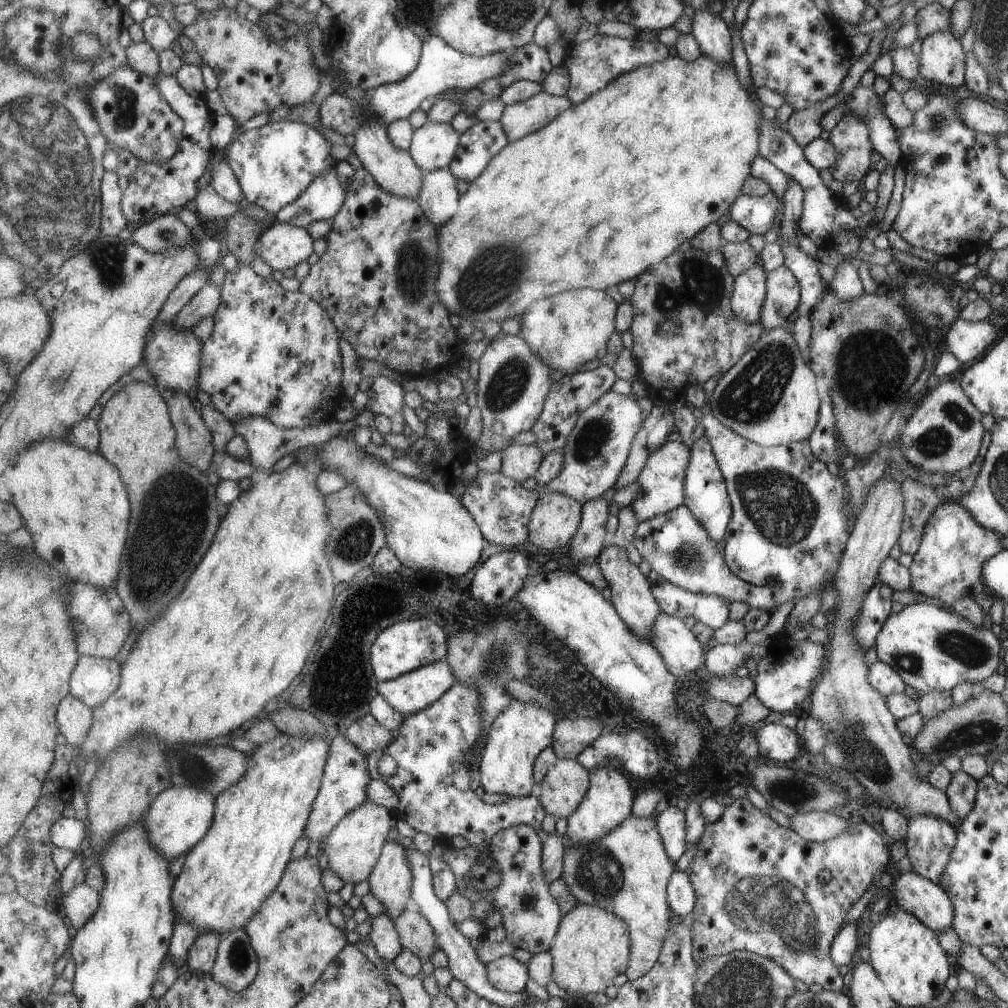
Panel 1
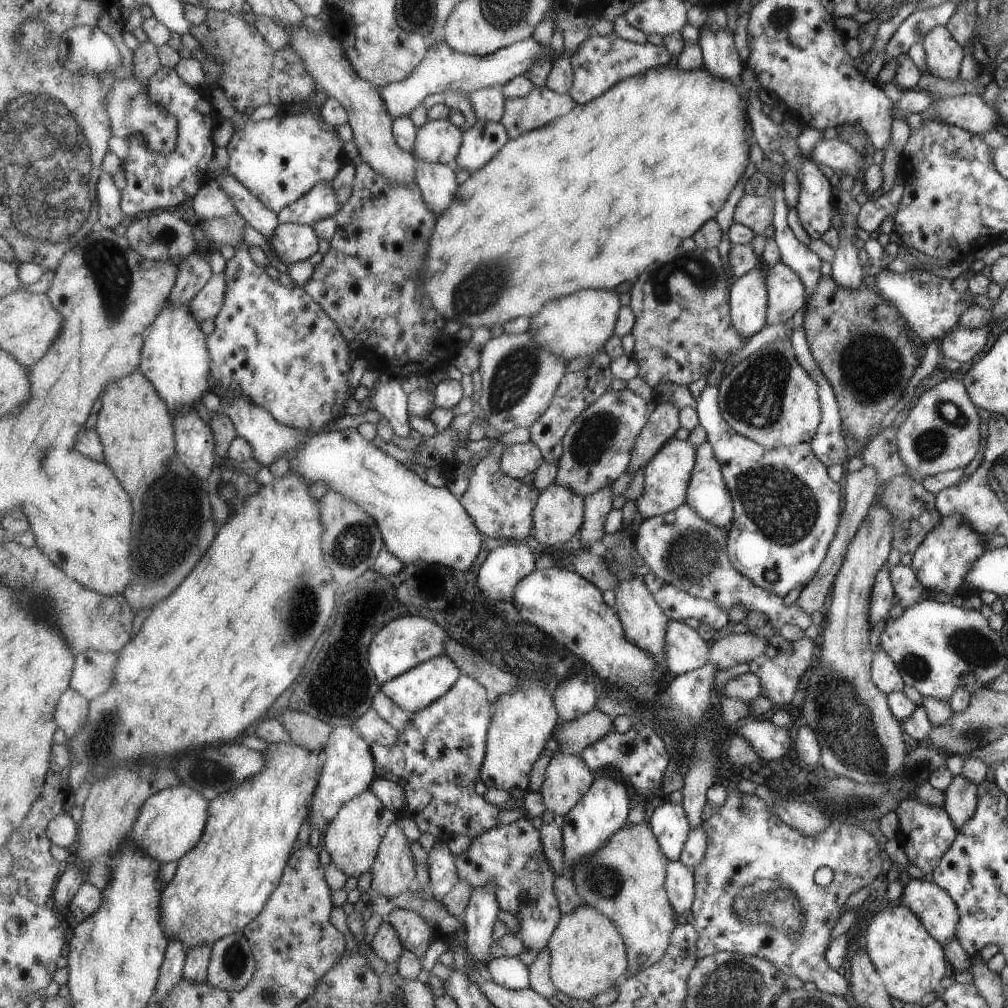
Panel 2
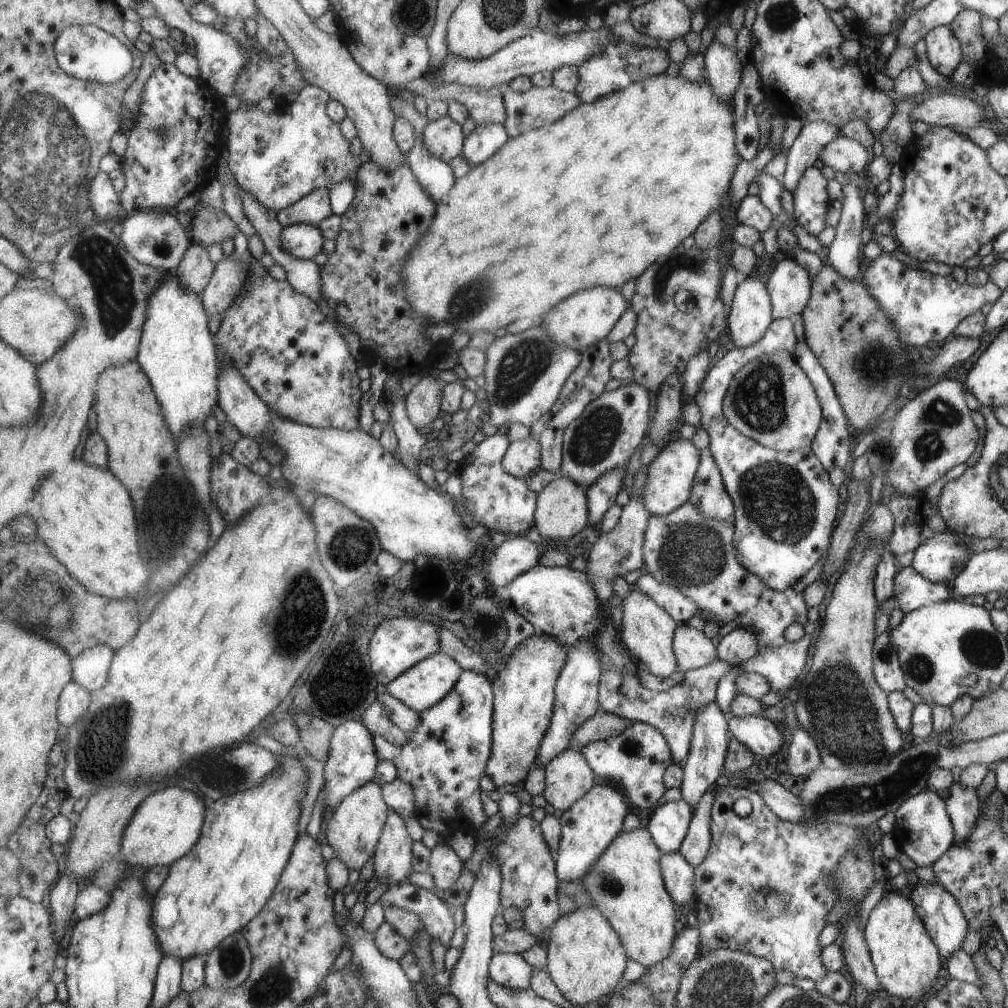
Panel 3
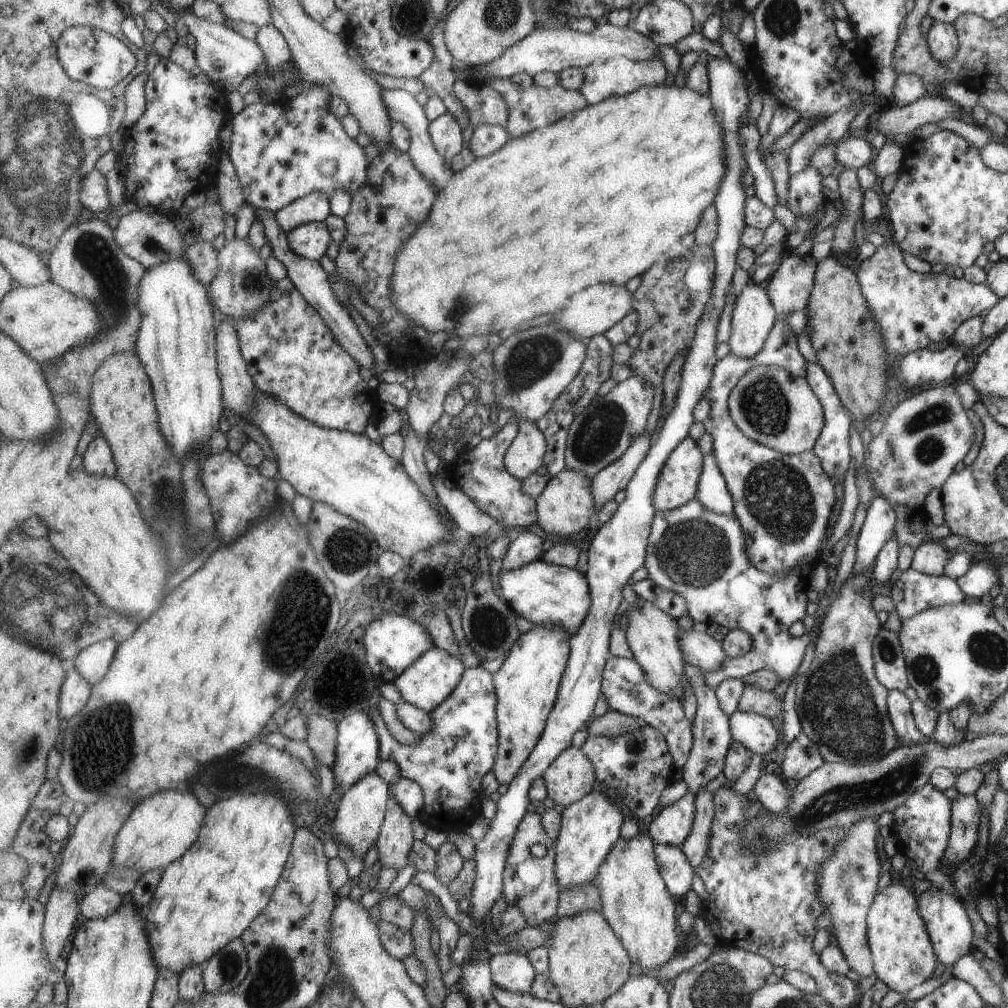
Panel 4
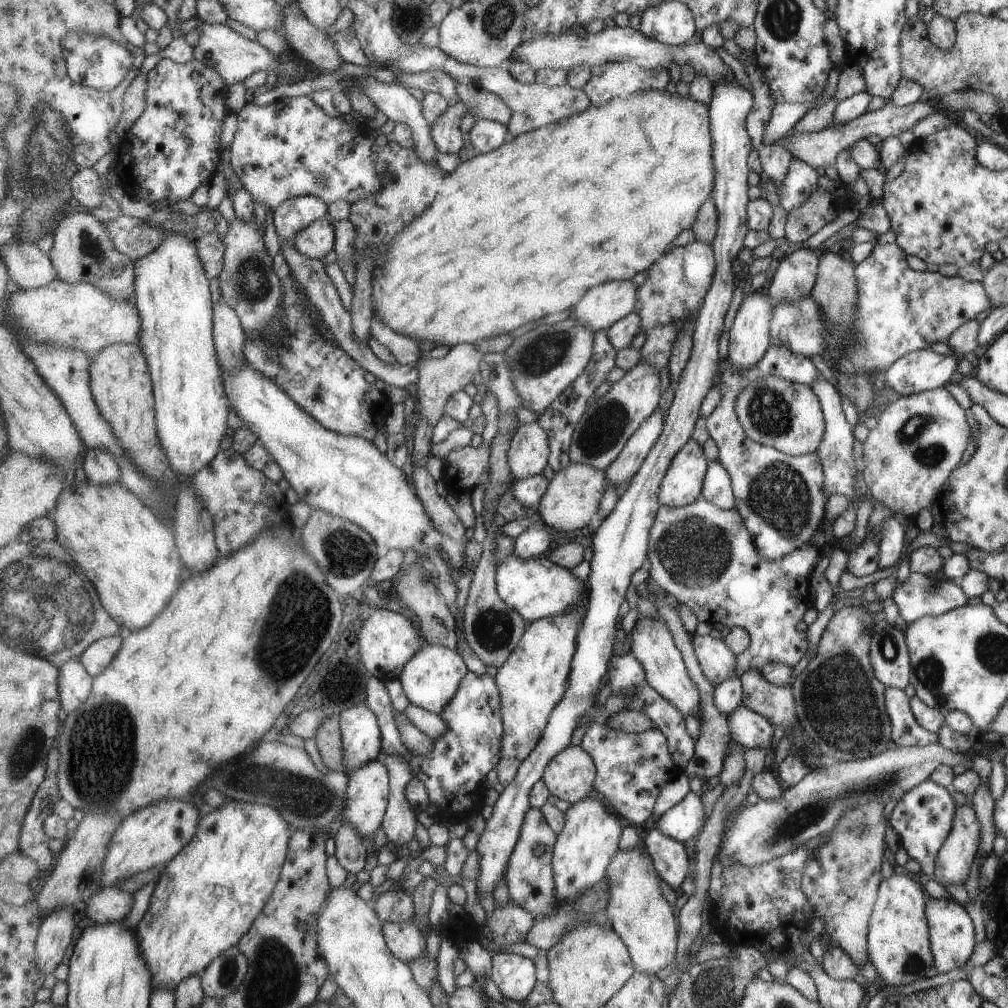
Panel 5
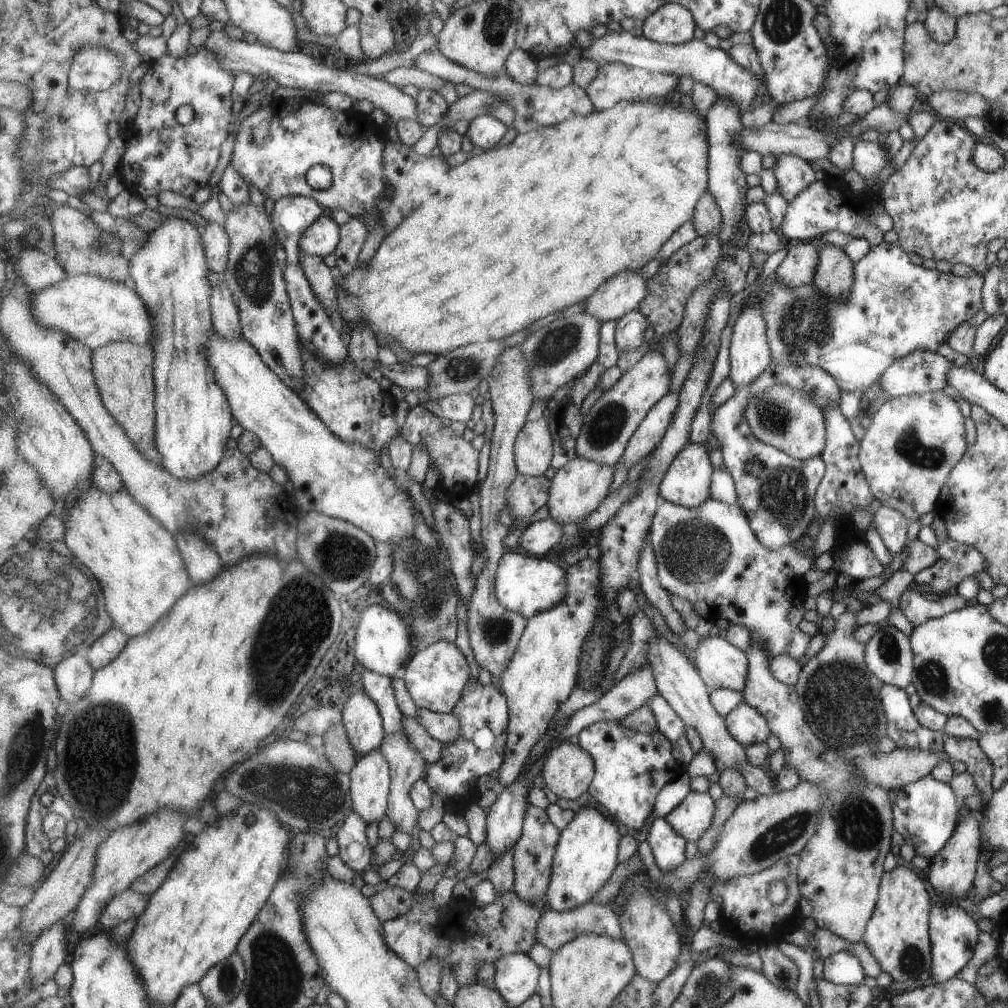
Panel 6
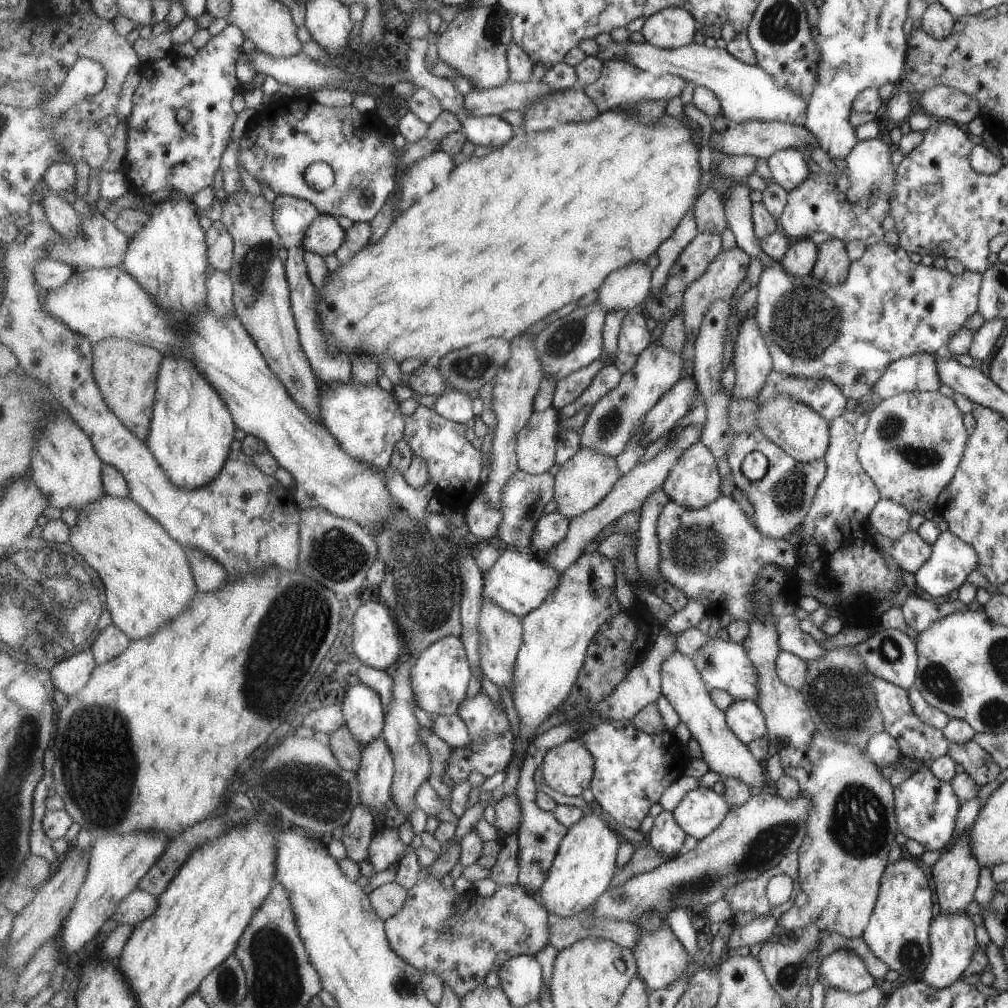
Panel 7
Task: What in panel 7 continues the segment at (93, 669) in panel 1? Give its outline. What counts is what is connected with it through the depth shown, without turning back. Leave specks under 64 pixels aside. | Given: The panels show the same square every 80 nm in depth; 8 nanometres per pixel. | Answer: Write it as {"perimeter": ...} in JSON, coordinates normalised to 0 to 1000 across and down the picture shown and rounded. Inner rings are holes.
{"perimeter":[[[108,620],[94,635],[90,647],[94,650],[97,659],[102,659],[116,653],[122,649],[131,638],[128,633],[118,622]]]}

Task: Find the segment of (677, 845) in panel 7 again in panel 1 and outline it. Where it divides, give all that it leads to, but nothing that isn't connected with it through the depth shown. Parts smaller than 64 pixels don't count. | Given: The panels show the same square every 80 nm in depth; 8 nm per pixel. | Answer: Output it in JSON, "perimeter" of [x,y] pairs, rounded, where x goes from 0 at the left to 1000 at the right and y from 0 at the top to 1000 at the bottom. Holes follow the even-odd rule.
{"perimeter":[[[672,862],[668,866],[663,879],[663,892],[669,907],[678,911],[688,905],[691,888],[684,865],[679,866]]]}

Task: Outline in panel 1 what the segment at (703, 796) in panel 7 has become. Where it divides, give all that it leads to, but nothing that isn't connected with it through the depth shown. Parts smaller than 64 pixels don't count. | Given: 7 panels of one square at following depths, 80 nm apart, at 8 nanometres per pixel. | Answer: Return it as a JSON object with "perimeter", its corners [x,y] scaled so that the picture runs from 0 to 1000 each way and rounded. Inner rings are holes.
{"perimeter":[[[666,795],[665,800],[652,810],[651,814],[661,842],[672,856],[683,840],[681,805],[674,804]]]}

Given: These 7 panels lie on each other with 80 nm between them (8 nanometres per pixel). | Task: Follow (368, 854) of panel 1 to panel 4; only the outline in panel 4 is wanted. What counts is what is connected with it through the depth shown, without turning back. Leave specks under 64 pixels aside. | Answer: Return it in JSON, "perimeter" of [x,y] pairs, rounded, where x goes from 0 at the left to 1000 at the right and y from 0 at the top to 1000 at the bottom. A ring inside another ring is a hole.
{"perimeter":[[[374,766],[366,767],[340,788],[334,808],[329,813],[328,827],[335,838],[342,836],[355,850],[361,850],[370,837],[374,837],[387,794],[387,778]]]}

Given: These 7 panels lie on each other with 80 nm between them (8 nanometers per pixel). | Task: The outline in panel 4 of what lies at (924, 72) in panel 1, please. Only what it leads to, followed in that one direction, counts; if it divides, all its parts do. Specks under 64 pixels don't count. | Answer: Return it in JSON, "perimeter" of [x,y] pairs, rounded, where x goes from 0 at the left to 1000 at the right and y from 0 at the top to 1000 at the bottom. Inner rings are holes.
{"perimeter":[[[925,22],[919,32],[919,43],[928,61],[938,63],[950,52],[949,31],[944,24]]]}

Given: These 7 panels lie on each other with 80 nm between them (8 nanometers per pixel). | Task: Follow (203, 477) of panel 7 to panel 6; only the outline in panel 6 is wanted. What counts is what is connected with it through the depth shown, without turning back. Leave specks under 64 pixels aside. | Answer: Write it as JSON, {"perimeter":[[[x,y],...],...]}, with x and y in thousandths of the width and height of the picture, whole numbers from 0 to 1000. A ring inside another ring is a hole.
{"perimeter":[[[168,215],[160,226],[148,231],[149,235],[146,242],[140,247],[136,253],[130,255],[129,269],[130,278],[133,287],[136,289],[142,300],[144,300],[147,306],[150,317],[152,319],[152,331],[150,343],[154,348],[154,367],[153,374],[155,379],[155,439],[157,440],[158,448],[161,450],[161,459],[163,464],[166,465],[171,471],[174,471],[179,475],[186,475],[187,477],[199,474],[201,471],[207,470],[216,460],[221,456],[222,450],[225,446],[225,438],[229,435],[229,425],[231,425],[232,411],[229,407],[228,399],[226,398],[224,389],[217,383],[214,378],[214,371],[212,363],[208,360],[206,354],[206,347],[208,341],[208,335],[212,329],[212,312],[209,306],[210,287],[207,282],[207,268],[206,258],[204,255],[203,243],[200,237],[200,231],[195,225],[186,218]]]}

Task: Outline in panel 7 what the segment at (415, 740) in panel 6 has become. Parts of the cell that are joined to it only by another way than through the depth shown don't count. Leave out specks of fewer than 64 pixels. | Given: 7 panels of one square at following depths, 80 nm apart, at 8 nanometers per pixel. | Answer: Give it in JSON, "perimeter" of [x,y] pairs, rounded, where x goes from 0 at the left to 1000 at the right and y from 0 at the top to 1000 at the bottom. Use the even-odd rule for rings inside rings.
{"perimeter":[[[420,721],[418,728],[419,735],[423,737],[427,744],[429,754],[429,767],[426,773],[431,778],[431,783],[435,788],[445,796],[447,788],[449,788],[449,783],[439,774],[439,771],[443,764],[449,741],[443,738],[439,732],[434,730],[428,722]]]}

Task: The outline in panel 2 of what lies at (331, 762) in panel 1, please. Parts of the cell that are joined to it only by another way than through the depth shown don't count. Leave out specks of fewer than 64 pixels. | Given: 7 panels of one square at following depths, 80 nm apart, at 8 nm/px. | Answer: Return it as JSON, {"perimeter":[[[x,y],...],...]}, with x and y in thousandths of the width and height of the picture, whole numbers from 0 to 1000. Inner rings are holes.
{"perimeter":[[[350,720],[332,722],[320,744],[322,758],[316,771],[315,783],[309,795],[307,810],[307,817],[310,816],[318,826],[322,826],[340,799],[366,783],[374,772],[369,739]]]}

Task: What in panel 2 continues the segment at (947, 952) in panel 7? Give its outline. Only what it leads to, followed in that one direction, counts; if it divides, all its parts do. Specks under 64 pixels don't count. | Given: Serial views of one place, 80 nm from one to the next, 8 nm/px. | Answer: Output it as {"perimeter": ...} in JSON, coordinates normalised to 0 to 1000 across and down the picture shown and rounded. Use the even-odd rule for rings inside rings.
{"perimeter":[[[895,868],[894,872],[895,884],[890,895],[903,900],[933,938],[947,932],[950,900],[942,887],[926,874],[918,874],[918,871],[903,872]]]}

